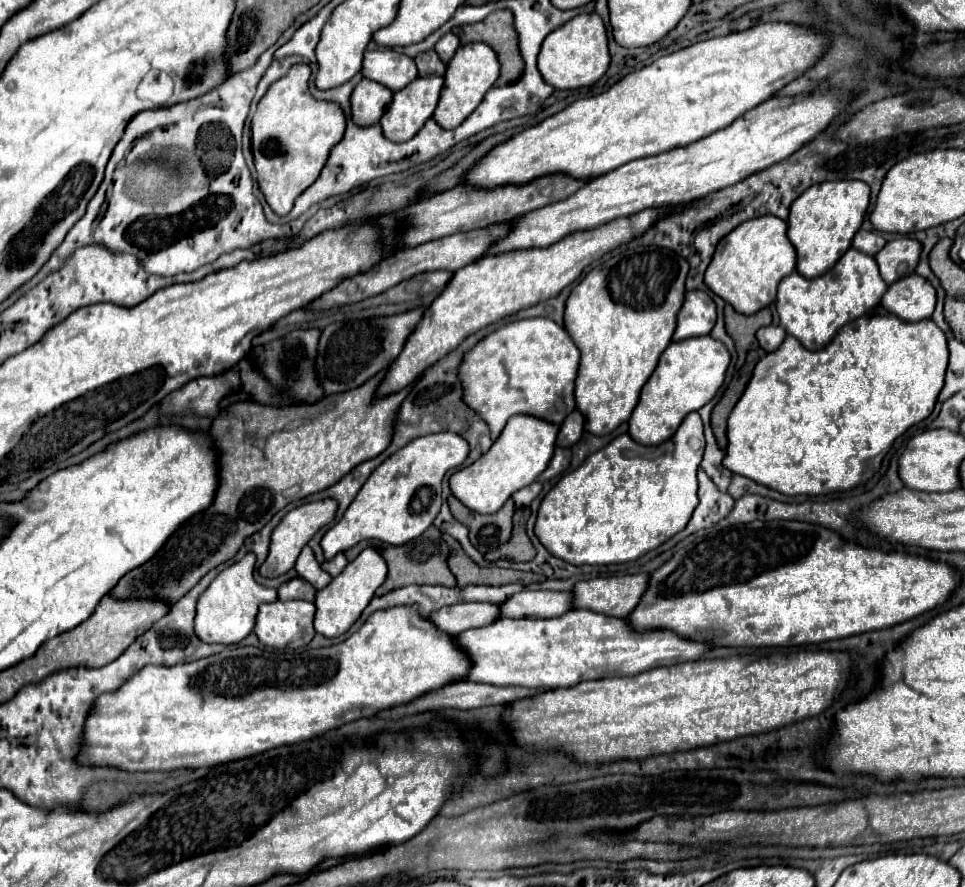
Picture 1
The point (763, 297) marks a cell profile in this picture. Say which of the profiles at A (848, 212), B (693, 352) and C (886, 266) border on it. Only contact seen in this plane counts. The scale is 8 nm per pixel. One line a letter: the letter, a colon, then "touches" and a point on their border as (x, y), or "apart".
A: touches (792, 245)
B: apart
C: apart

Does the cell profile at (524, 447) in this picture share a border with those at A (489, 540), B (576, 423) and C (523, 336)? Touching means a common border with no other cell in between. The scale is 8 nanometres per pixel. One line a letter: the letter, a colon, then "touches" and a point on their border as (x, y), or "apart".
A: touches (474, 510)
B: touches (556, 436)
C: touches (526, 414)

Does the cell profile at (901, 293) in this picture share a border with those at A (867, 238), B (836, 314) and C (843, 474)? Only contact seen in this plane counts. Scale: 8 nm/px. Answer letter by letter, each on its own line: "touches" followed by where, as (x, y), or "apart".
A: apart
B: touches (883, 293)
C: touches (901, 318)

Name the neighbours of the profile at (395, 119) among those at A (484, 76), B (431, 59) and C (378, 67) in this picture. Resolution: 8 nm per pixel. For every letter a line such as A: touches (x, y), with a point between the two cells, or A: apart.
A: touches (439, 97)
B: touches (431, 75)
C: touches (406, 84)

